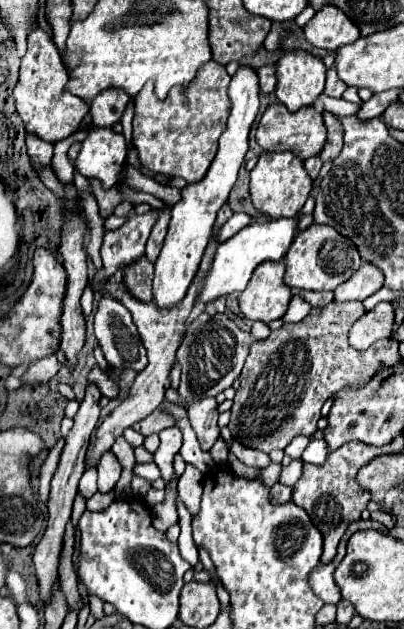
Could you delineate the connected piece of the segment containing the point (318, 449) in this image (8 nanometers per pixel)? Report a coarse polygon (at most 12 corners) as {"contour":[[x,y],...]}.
{"contour":[[313,440],[303,460],[325,464],[329,448],[325,440]]}

